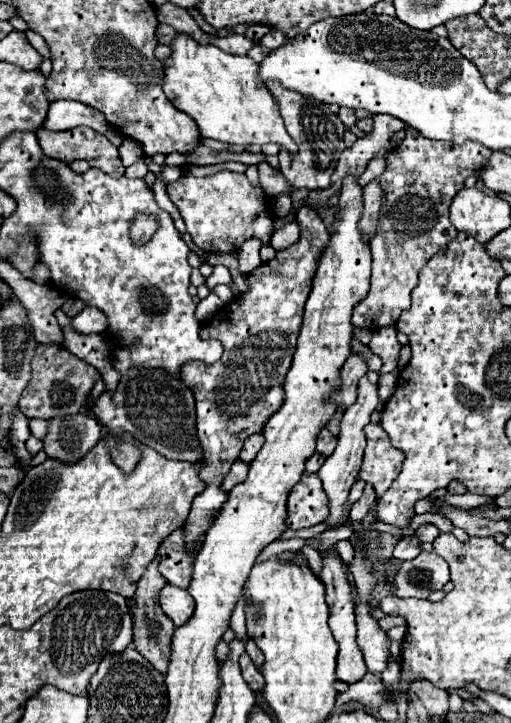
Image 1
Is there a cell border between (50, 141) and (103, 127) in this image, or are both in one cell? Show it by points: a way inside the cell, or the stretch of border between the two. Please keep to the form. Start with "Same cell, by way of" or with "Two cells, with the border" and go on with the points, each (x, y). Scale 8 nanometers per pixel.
Two cells, with the border (44, 127), (54, 131), (65, 131), (75, 129), (77, 126), (86, 126), (99, 134), (105, 135)

